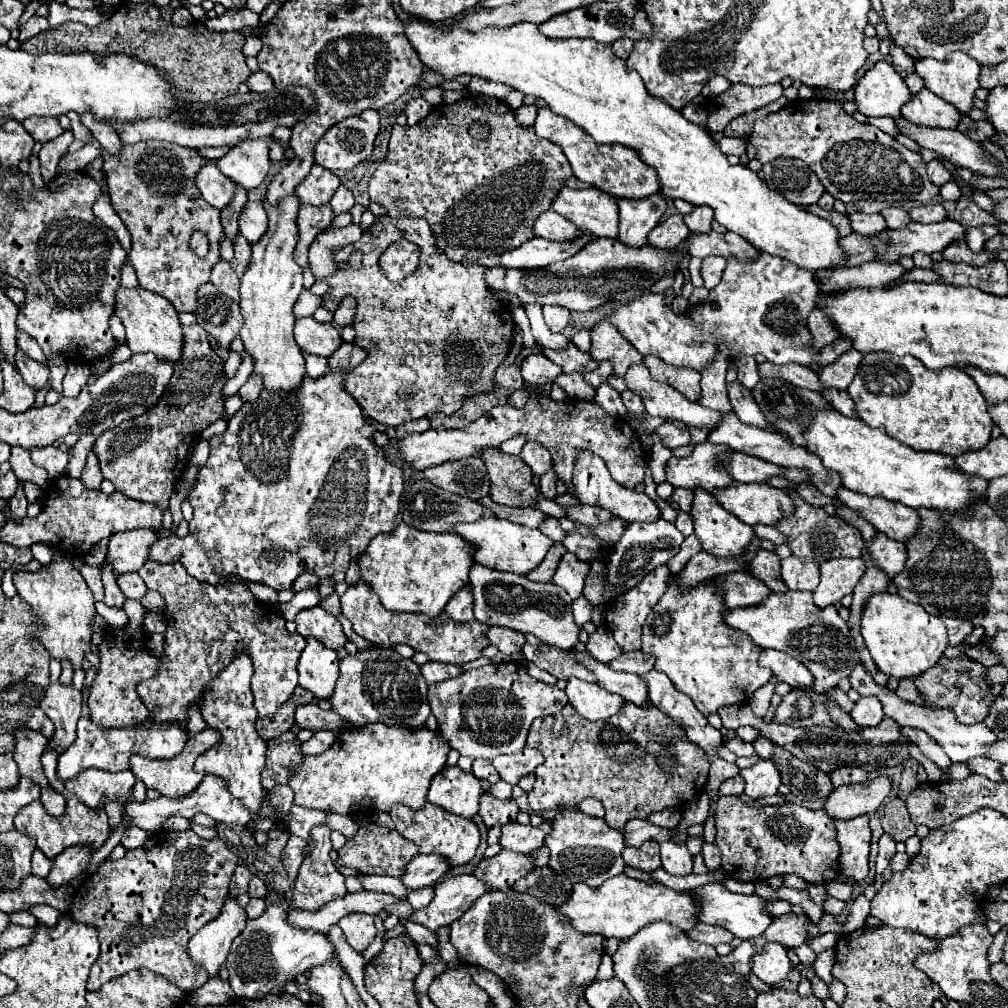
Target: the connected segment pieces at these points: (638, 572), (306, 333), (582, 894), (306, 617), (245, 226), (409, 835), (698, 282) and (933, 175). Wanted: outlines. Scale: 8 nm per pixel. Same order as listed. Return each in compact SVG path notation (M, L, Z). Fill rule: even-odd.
M659 519L655 523L643 523L643 525L629 523L627 529L623 531L621 539L613 545L611 553L605 559L607 583L613 585L613 587L633 589L635 585L639 585L643 581L643 577L651 569L655 569L659 565L665 565L673 555L677 555L679 549L681 549L683 539L685 537L679 533L679 529L665 519Z
M313 317L299 319L295 325L295 339L305 353L331 357L343 343L341 333L331 323L317 323Z
M617 875L607 879L601 887L591 889L585 883L573 885L573 895L567 905L561 905L559 911L571 919L575 929L581 933L599 933L603 937L625 939L635 935L643 925L651 921L671 921L677 929L689 931L697 925L699 905L689 891L673 891L661 883L647 883L631 879L627 875Z
M311 607L311 609L299 611L299 615L295 617L295 623L297 623L299 635L315 637L317 641L327 645L329 649L337 651L347 641L339 619L321 607Z
M247 201L239 215L239 231L249 243L259 241L259 237L263 237L263 233L267 231L267 213L261 203Z
M425 803L423 809L409 809L407 805L393 805L389 811L395 829L415 845L419 845L421 853L439 853L451 861L451 865L465 865L475 857L479 847L479 827L473 819L465 819L461 815L453 815L433 803Z
M691 257L689 262L689 273L691 277L691 283L695 285L695 287L701 287L703 285L703 279L701 279L701 263L702 259L699 257Z
M933 159L933 161L929 161L927 163L927 175L929 175L929 179L935 183L935 185L945 185L949 179L951 179L951 173L947 171L947 169L937 169L937 159Z

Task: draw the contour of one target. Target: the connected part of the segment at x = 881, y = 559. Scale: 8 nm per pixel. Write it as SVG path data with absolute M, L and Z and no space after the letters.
M877 533L877 537L869 543L871 559L875 561L875 565L879 565L879 569L883 569L885 573L889 573L889 577L893 579L897 573L903 571L905 561L907 561L907 545L895 539L889 539L887 535Z

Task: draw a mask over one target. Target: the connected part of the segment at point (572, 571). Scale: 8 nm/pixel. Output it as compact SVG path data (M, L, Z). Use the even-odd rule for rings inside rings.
M565 553L561 563L559 563L559 569L553 577L553 583L563 587L573 599L577 599L583 591L583 581L589 573L589 563L585 561L579 561L573 553Z

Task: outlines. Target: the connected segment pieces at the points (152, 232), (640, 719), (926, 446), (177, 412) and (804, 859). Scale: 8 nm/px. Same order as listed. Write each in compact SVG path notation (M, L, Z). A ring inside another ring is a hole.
M141 141L135 145L123 145L123 153L119 157L109 155L107 151L103 151L101 155L105 157L103 171L107 175L107 185L109 185L113 207L131 233L129 263L137 271L139 285L147 291L159 293L165 299L169 299L179 313L195 311L197 309L197 287L209 281L211 267L219 261L219 237L225 235L221 221L219 221L219 209L209 205L201 197L199 189L195 187L195 173L207 161L199 157L197 149L167 145L163 141ZM195 231L203 231L209 237L207 257L197 257L189 247L191 235Z
M627 703L623 713L607 721L587 721L579 717L573 705L565 705L557 715L535 719L527 745L539 749L545 755L545 763L535 769L535 785L527 793L529 807L539 811L555 811L575 807L585 797L595 797L605 807L607 823L621 831L631 819L647 819L651 813L663 811L667 807L685 807L695 795L699 795L707 783L709 773L709 757L707 753L687 739L683 727L675 725L671 717L655 709L655 705L647 705L647 709L639 709L637 705Z
M883 351L867 353L847 393L855 401L861 421L865 421L871 427L883 427L889 437L909 447L915 447L917 451L937 451L937 453L957 457L969 451L983 449L991 437L993 421L989 417L987 403L979 393L979 387L975 385L975 381L967 377L967 373L959 371L957 367L931 371L911 355L895 357L893 353L883 353Z
M201 325L183 327L183 355L175 363L175 373L159 401L147 413L127 419L123 425L107 429L107 433L97 437L93 451L101 461L105 479L109 479L119 493L165 509L177 479L185 471L191 439L197 439L211 423L225 419L225 383L223 361L211 349L205 329L201 329Z
M721 795L715 805L715 845L721 851L721 869L727 877L737 881L767 881L773 875L793 873L807 883L827 885L839 877L839 845L835 841L835 827L825 811L811 811L795 803L767 805L759 809L747 807L739 797Z

